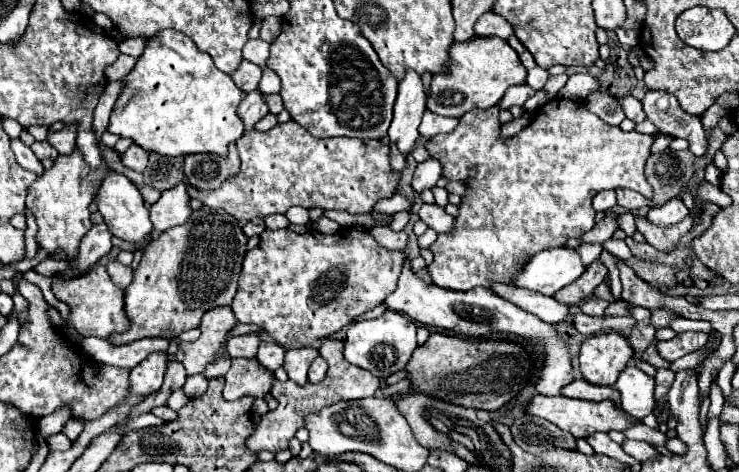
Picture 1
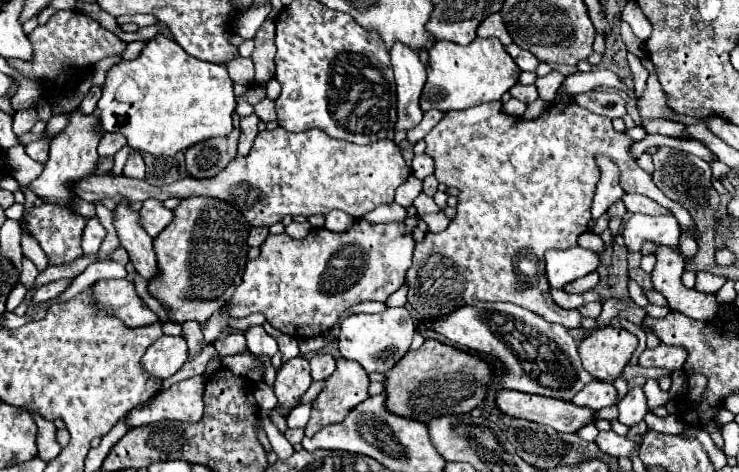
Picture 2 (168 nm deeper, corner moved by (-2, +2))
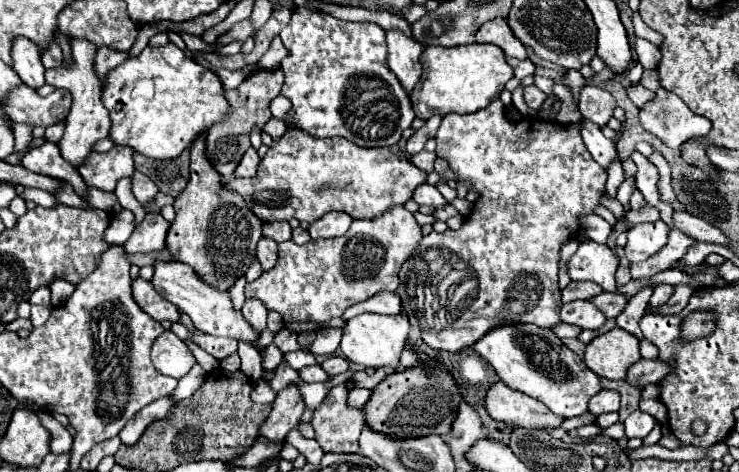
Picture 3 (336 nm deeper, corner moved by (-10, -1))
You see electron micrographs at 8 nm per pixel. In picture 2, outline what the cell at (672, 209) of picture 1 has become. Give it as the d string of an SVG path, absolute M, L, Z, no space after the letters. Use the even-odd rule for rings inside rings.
M633 214L629 222L623 228L625 244L631 252L641 250L641 244L645 240L651 240L655 244L679 248L679 236L681 228L673 214L661 214L661 216L647 216L647 214Z

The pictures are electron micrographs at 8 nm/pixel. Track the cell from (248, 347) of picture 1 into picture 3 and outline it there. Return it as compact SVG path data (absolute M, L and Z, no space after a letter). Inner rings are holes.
M193 335L191 341L199 345L203 351L213 355L215 359L225 359L227 355L237 351L237 341L231 337L211 337L211 335Z

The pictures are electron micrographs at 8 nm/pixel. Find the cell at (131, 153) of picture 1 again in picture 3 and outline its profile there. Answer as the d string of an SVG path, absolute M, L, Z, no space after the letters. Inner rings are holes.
M135 171L131 179L133 179L133 195L137 197L137 201L139 201L141 205L151 203L151 201L155 199L155 195L159 193L159 191L157 191L157 185L155 185L147 175Z

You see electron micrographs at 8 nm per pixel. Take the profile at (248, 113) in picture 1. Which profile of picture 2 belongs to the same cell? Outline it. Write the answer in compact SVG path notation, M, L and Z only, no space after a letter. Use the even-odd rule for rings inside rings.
M255 114L241 116L241 138L239 138L239 150L237 150L239 156L245 156L251 150L253 140L255 140L255 136L259 132L257 124L259 124L259 118Z

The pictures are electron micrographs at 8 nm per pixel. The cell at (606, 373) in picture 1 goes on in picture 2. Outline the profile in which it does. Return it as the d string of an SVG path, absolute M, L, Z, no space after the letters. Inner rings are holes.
M605 326L593 330L581 344L579 356L583 368L597 380L613 382L621 376L623 368L631 360L639 340L635 334L621 326Z

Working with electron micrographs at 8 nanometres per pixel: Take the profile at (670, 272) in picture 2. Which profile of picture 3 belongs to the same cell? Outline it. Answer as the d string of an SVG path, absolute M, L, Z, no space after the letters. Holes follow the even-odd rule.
M659 285L659 287L653 291L653 297L651 297L651 301L649 301L647 309L655 311L657 307L665 305L665 303L667 303L667 299L671 297L671 293L673 293L673 287L671 287L671 285Z

